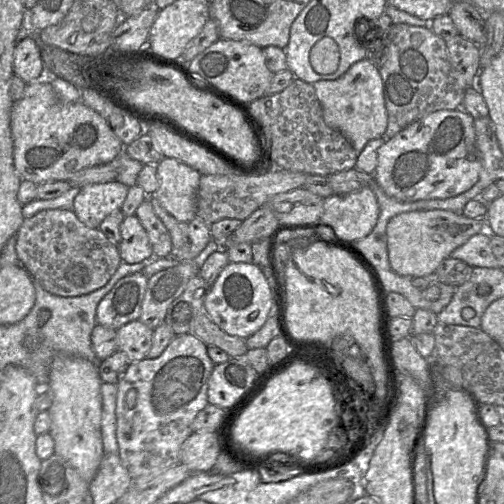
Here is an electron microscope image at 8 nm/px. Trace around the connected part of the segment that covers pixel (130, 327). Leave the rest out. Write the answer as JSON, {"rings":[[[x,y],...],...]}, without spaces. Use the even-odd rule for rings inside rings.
{"rings":[[[134,320],[117,329],[116,332],[118,351],[124,352],[130,363],[146,358],[152,346],[152,329],[139,320]]]}

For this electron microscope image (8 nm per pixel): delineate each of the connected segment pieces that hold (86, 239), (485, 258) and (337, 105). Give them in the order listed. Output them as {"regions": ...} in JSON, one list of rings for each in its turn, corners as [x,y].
{"regions":[[[[50,209],[25,218],[16,233],[20,264],[50,294],[77,297],[103,287],[122,262],[117,245],[99,228],[84,225],[71,210]]],[[[488,230],[472,236],[466,243],[456,248],[449,257],[462,260],[472,267],[500,268],[491,249]]],[[[362,59],[354,63],[336,80],[320,80],[313,83],[315,93],[323,110],[325,123],[341,132],[357,153],[372,139],[384,136],[388,115],[383,93],[383,82],[376,63]]]]}

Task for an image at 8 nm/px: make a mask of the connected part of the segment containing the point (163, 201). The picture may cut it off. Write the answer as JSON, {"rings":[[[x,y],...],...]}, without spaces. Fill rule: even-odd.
{"rings":[[[163,157],[163,159],[157,164],[157,179],[158,179],[159,187],[152,195],[147,195],[147,197],[153,196],[159,202],[161,207],[167,213],[169,213],[171,216],[173,216],[176,220],[178,220],[180,222],[189,223],[189,222],[191,222],[196,217],[196,211],[197,211],[197,191],[198,191],[198,187],[199,187],[200,177],[201,177],[201,174],[198,171],[196,171],[195,169],[193,169],[192,167],[188,166],[187,164],[185,164],[185,163],[183,163],[183,162],[177,160],[177,159],[174,159],[174,158]]]}

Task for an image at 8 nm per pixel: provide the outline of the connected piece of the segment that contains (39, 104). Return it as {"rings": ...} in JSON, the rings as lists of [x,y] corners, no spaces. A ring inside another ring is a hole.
{"rings":[[[46,73],[46,76],[42,80],[37,80],[35,82],[26,83],[26,86],[25,86],[22,97],[19,100],[13,102],[13,106],[12,106],[12,109],[11,109],[11,115],[10,115],[10,127],[11,127],[11,134],[12,134],[12,139],[13,139],[13,163],[14,163],[14,168],[15,168],[17,174],[19,175],[19,177],[21,178],[21,180],[29,180],[29,181],[35,183],[36,185],[40,185],[40,184],[43,184],[43,183],[46,183],[46,182],[53,182],[53,181],[68,181],[74,173],[76,173],[76,172],[78,172],[78,171],[80,171],[84,168],[88,168],[88,167],[92,167],[92,166],[96,166],[96,165],[104,165],[104,164],[110,163],[115,157],[117,157],[120,153],[122,153],[122,151],[124,149],[124,144],[116,136],[115,132],[113,131],[113,129],[111,128],[109,123],[99,113],[97,113],[96,111],[94,111],[90,107],[87,107],[81,101],[65,103],[62,100],[60,100],[59,97],[56,95],[55,91],[53,90],[53,87],[50,83],[49,77],[58,77],[58,76],[50,76]]]}

